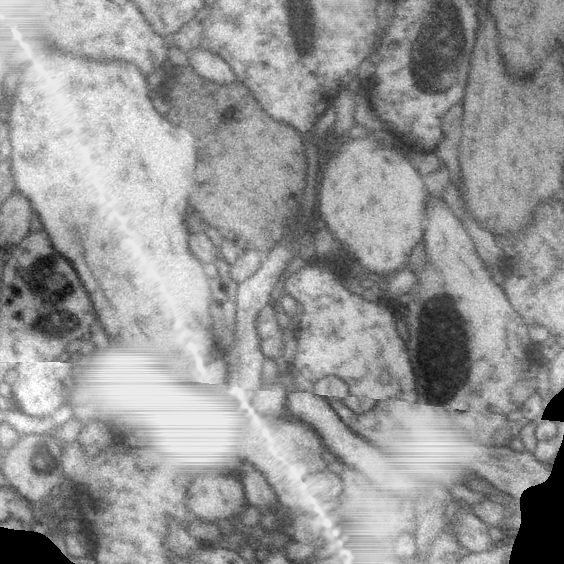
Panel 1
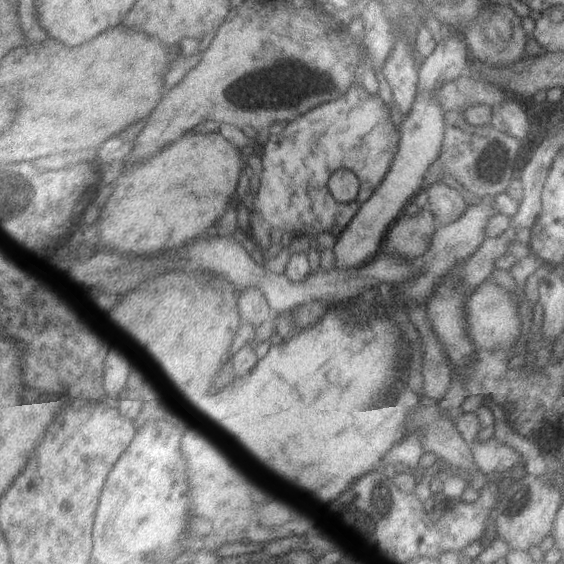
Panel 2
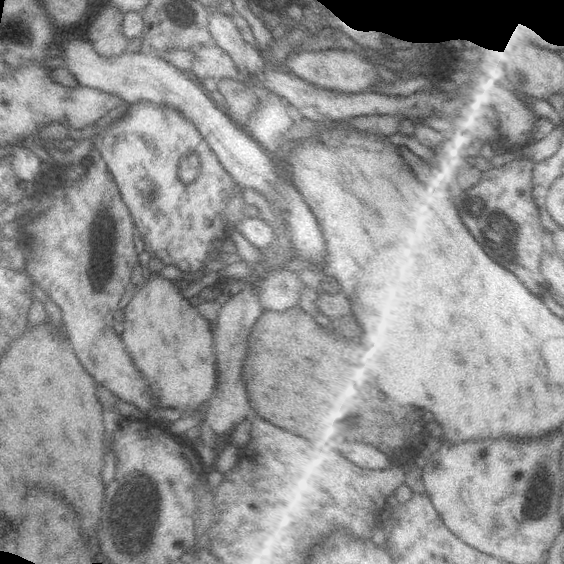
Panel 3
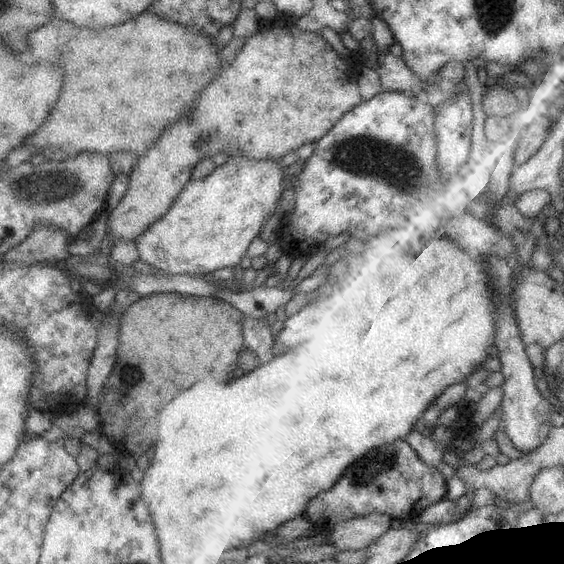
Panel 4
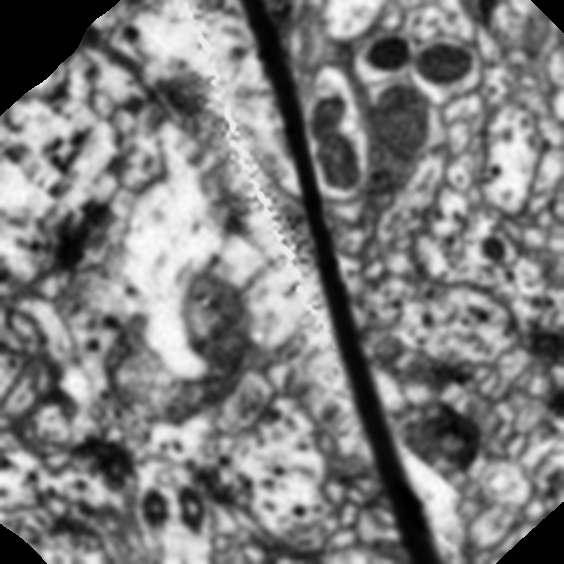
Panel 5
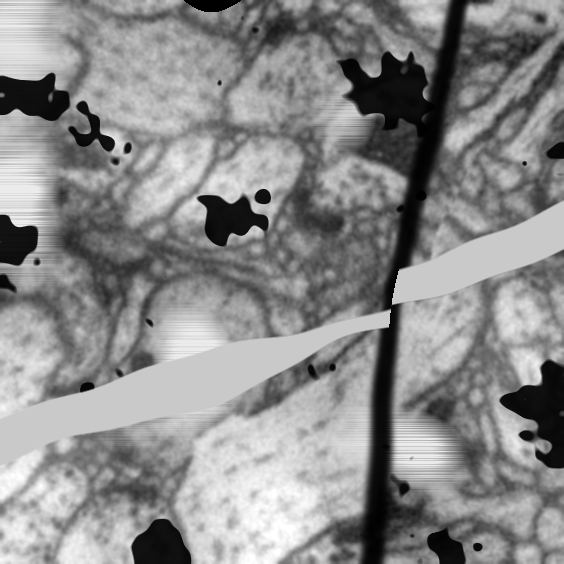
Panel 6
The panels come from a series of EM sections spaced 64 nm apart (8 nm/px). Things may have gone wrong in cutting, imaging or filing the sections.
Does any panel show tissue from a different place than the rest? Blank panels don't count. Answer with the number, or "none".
5

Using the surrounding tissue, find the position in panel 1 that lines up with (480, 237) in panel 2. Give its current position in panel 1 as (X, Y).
(297, 518)

